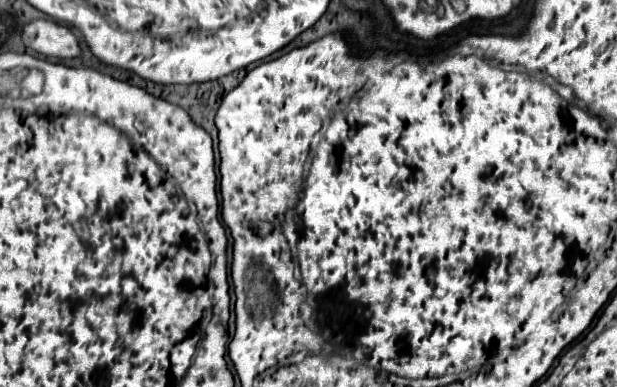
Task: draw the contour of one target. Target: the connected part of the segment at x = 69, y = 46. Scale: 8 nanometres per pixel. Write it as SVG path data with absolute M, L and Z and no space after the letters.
M34 19L22 27L22 43L38 51L46 57L60 57L60 59L74 59L78 57L78 41L70 33L70 29L48 21L48 19Z

